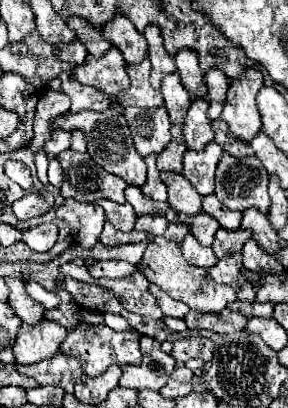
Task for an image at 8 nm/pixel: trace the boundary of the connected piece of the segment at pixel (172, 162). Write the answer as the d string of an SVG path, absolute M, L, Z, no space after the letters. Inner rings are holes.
M179 125L171 127L171 135L173 135L173 139L171 139L171 143L167 145L167 149L157 155L157 169L159 169L159 171L181 173L181 171L183 171L183 153L187 151L187 147L183 147L181 127L179 127Z

